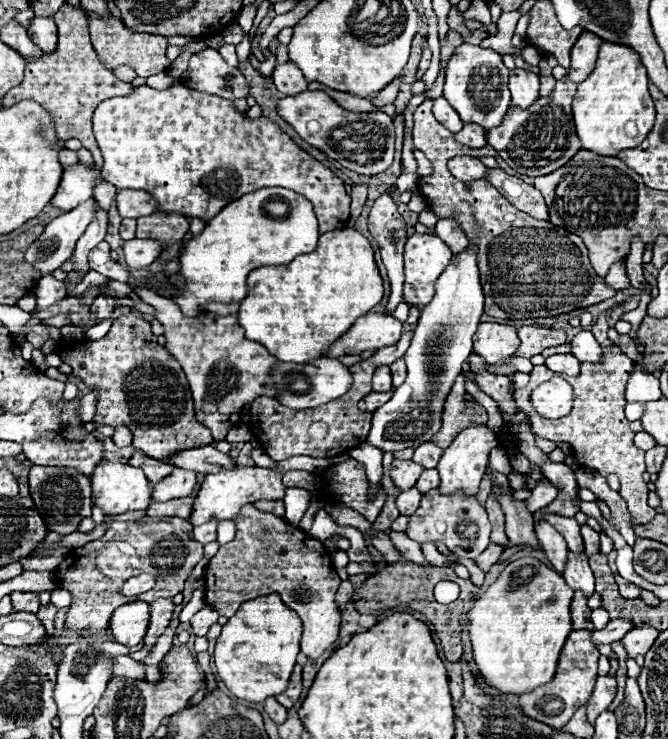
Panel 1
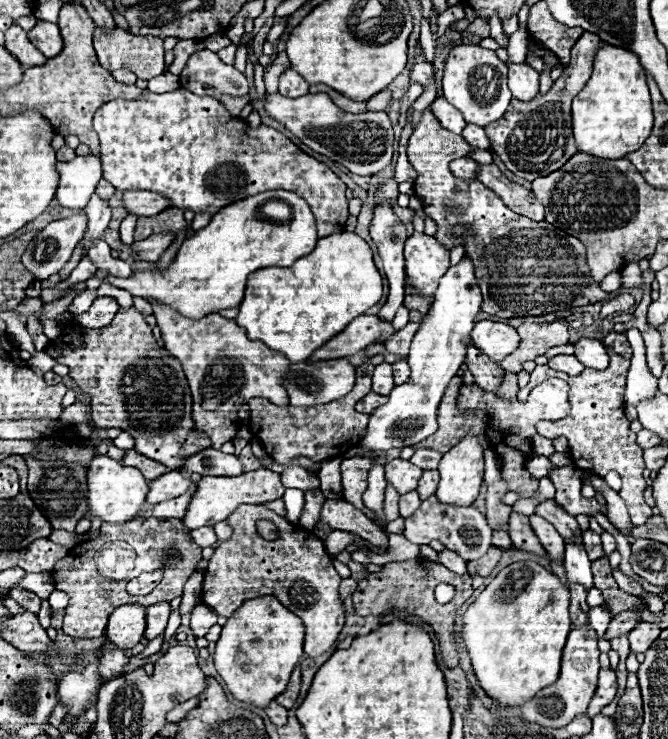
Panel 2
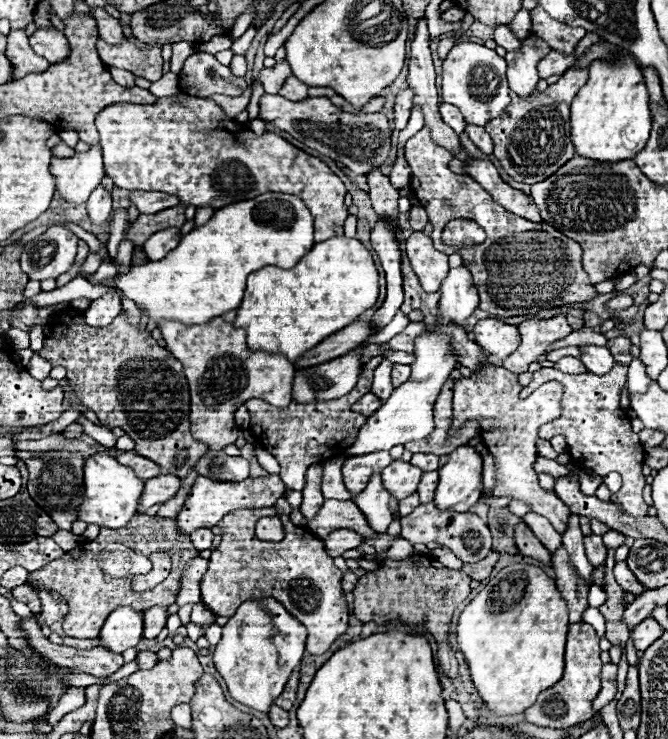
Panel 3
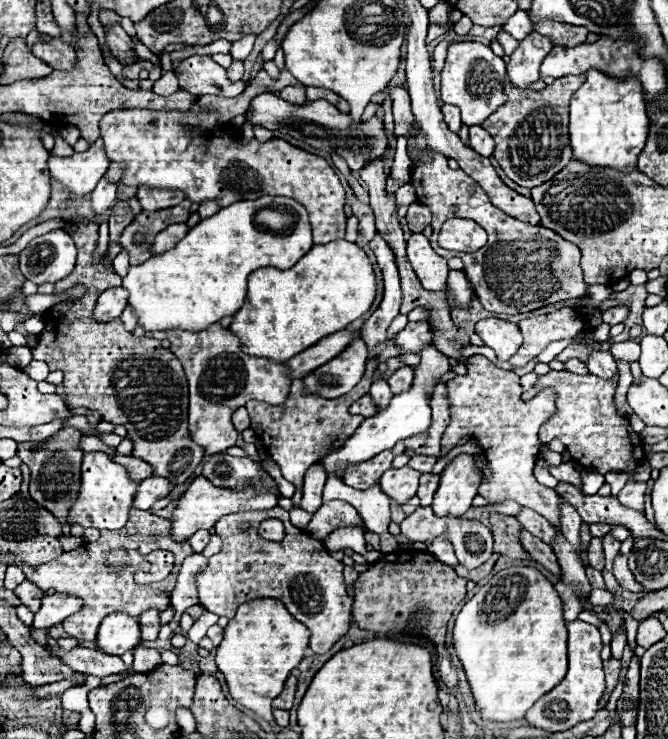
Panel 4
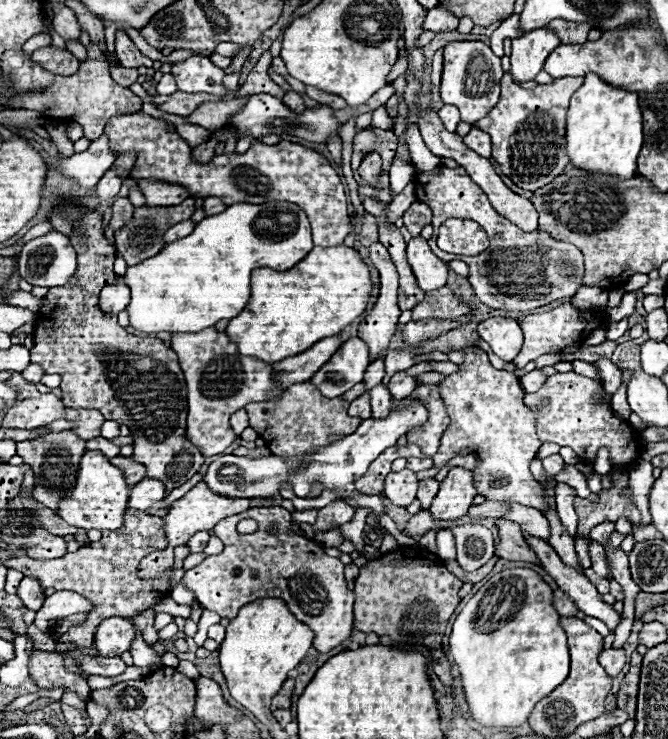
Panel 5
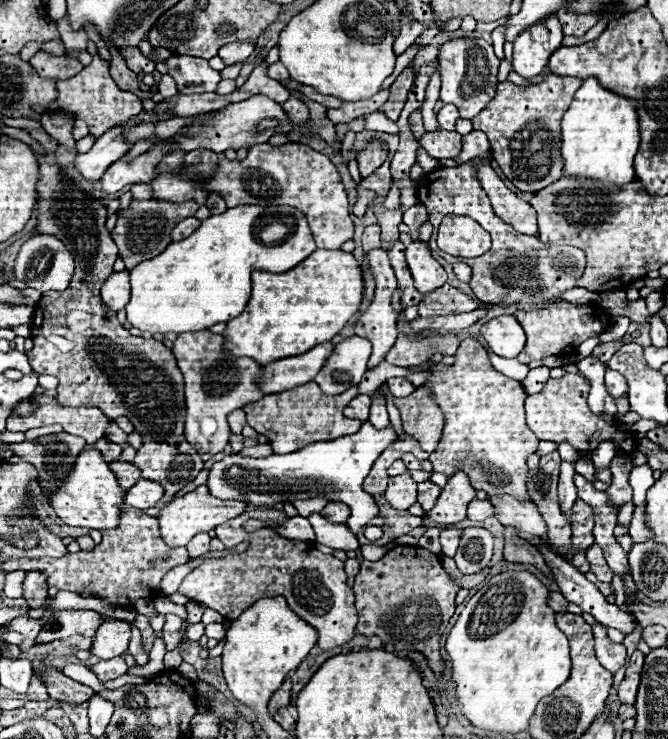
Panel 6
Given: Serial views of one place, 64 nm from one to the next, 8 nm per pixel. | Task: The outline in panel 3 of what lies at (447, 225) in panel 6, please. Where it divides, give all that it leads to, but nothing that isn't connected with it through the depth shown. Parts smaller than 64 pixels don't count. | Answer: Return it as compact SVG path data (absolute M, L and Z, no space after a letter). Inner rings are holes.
M452 220L446 224L442 232L444 244L450 244L450 246L480 244L484 242L484 238L486 238L484 230L480 230L480 226L476 226L476 222L472 220Z

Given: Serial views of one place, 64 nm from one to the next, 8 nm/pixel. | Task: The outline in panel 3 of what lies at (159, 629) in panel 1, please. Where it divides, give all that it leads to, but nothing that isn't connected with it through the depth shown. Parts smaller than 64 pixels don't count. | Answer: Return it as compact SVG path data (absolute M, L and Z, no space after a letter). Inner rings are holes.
M162 606L148 608L144 612L144 638L150 638L150 640L156 638L162 632L162 628L166 626L166 618L168 618L166 608L162 608Z

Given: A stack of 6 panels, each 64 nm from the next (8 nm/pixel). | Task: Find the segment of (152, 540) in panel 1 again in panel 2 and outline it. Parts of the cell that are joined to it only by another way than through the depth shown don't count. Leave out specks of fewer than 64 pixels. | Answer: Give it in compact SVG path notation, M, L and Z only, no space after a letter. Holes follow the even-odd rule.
M134 518L124 524L100 526L100 536L90 542L74 546L66 558L56 562L50 572L56 590L64 590L70 596L70 604L64 616L64 634L76 638L98 638L106 630L108 616L122 604L152 606L156 602L172 602L182 596L184 582L194 574L196 564L202 560L202 548L188 538L190 530L178 518ZM164 562L166 576L146 596L130 596L126 584L142 572L154 572Z

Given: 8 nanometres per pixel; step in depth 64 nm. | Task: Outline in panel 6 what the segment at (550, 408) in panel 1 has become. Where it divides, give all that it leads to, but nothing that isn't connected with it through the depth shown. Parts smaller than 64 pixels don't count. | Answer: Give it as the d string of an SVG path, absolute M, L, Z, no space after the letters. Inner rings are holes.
M472 338L464 340L456 352L456 362L446 372L434 372L426 386L432 388L438 406L442 408L446 416L446 426L442 440L438 448L430 454L430 462L434 464L434 472L444 472L446 476L452 476L458 470L464 470L470 476L470 482L476 490L484 490L488 496L502 496L510 494L514 498L520 498L522 502L532 502L528 498L528 466L526 458L536 452L538 438L532 434L532 430L526 424L526 412L524 412L524 398L526 392L520 382L504 376L502 372L494 370L484 346Z

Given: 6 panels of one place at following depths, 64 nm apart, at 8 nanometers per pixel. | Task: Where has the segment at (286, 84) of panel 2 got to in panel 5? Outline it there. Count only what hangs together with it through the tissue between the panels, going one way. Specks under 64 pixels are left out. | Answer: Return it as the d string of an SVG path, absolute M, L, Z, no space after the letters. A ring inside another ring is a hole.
M290 90L290 92L286 92L284 94L284 98L282 98L282 102L286 104L286 106L290 106L292 110L296 110L296 112L302 112L306 106L304 106L304 100L302 100L302 96L298 94L298 92L294 92L294 90Z

